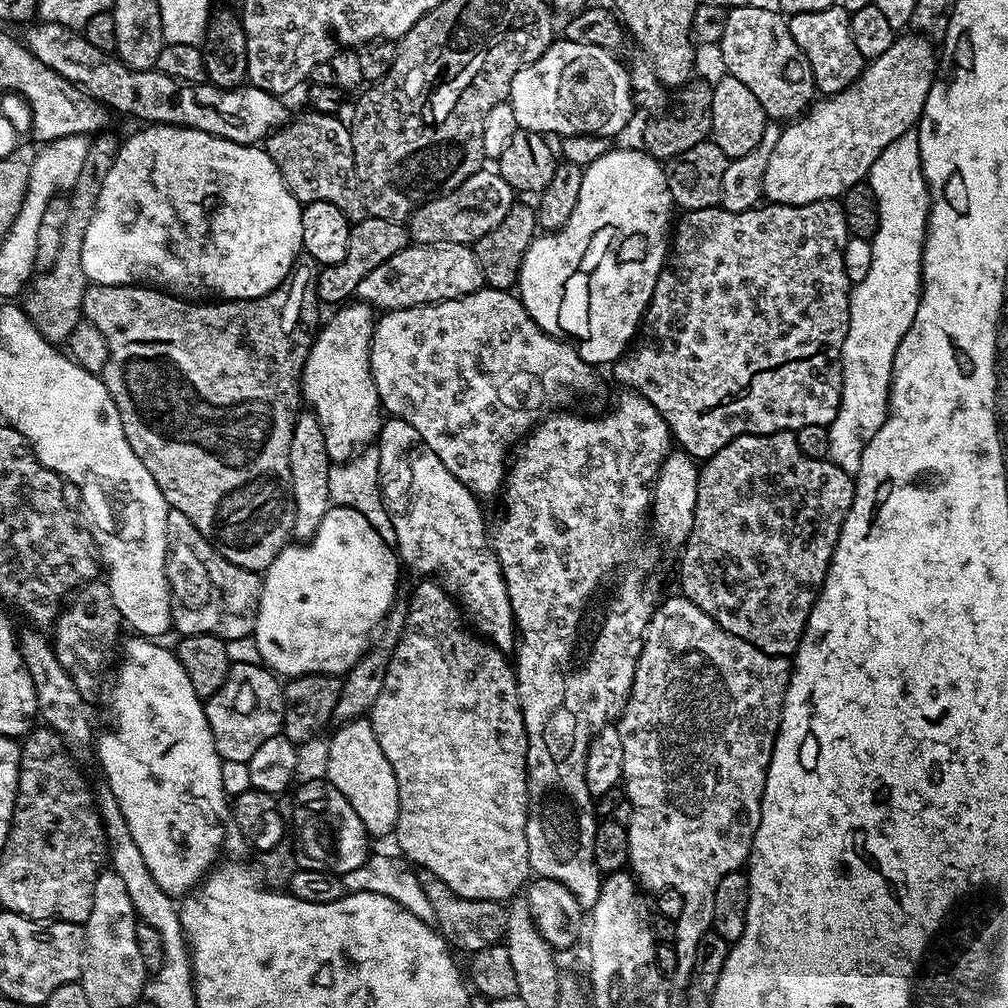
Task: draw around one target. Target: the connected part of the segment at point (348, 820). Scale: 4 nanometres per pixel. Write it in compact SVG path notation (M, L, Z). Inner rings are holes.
M327 779L312 780L294 792L295 808L291 823L296 826L298 852L316 867L316 870L343 874L358 870L367 862L370 849L368 831L362 826L362 818L354 814L354 806Z

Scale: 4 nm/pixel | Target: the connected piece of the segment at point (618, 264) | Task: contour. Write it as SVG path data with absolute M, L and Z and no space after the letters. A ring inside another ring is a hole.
M613 147L584 169L574 214L566 218L561 228L537 235L520 267L518 295L530 318L556 340L571 341L581 358L593 366L615 365L629 351L670 252L674 205L668 192L665 165L636 148Z

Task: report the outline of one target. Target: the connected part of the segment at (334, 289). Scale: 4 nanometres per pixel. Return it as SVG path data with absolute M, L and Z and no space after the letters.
M365 216L357 220L348 229L348 245L346 246L346 258L342 262L334 262L319 269L316 277L316 298L321 305L340 306L351 301L356 296L358 282L370 274L370 270L378 270L382 262L394 258L402 249L409 247L410 237L407 227L403 223L378 218L377 216Z

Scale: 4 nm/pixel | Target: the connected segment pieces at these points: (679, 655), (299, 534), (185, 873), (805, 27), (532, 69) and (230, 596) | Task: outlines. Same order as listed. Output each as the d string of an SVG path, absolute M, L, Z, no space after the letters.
M675 594L664 605L657 607L652 614L652 620L648 623L648 629L644 632L644 645L638 658L638 666L634 670L634 682L628 695L628 701L624 711L618 717L618 727L622 738L622 766L624 778L622 791L626 800L633 807L633 818L628 829L628 863L630 871L638 881L641 889L649 888L652 894L659 894L665 888L678 890L682 894L684 905L682 914L674 922L676 925L676 971L671 973L670 980L677 984L677 989L683 990L688 984L690 974L694 970L694 954L698 950L698 942L702 942L702 934L710 931L712 915L714 914L714 890L722 878L731 872L739 872L747 865L749 856L752 855L752 843L754 834L758 830L758 822L762 814L762 794L768 777L770 758L774 750L776 735L780 729L780 715L784 709L784 699L788 683L794 671L794 664L789 657L771 656L762 650L758 650L750 642L722 630L706 610L694 606L682 594Z
M304 410L297 415L294 422L294 438L290 438L290 478L294 494L294 526L292 536L297 541L307 542L315 534L322 518L326 518L332 504L328 470L330 461L326 454L326 434L322 434L322 426L316 413Z
M132 634L129 637L128 641L126 641L127 639L123 641L123 644L125 643L124 661L120 664L120 673L117 674L116 681L112 684L112 693L108 696L108 720L112 723L112 732L104 732L101 736L99 733L95 737L94 753L96 752L97 758L100 759L101 770L108 775L106 786L114 794L114 798L126 818L126 826L130 826L130 834L134 834L134 842L138 845L138 850L142 850L146 870L150 870L150 874L154 874L154 882L158 882L158 886L162 886L162 890L166 890L169 896L180 898L191 892L212 871L217 863L216 855L219 854L220 847L224 844L224 827L230 824L230 800L224 797L225 765L216 753L216 743L204 713L204 700L194 690L194 685L190 683L190 678L180 659L176 657L175 651L171 647L163 648L160 645L163 643L146 636Z
M833 6L826 10L814 10L810 14L794 14L787 17L787 21L794 42L798 42L802 54L806 54L806 62L810 62L817 93L824 96L838 94L864 71L866 62L852 41L850 14L846 9Z
M557 39L530 66L514 74L508 100L514 110L517 129L566 136L603 136L612 138L628 124L634 113L632 81L627 67L615 60L602 46Z
M168 509L168 586L172 590L172 622L181 637L210 634L227 642L252 636L260 605L261 577L234 566L182 514Z

